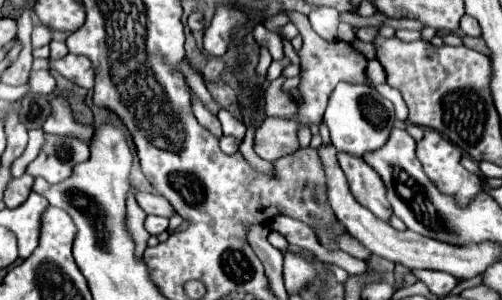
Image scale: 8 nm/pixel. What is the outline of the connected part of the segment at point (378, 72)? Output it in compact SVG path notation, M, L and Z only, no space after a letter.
M378 60L368 62L368 78L370 78L372 86L386 82L386 72L384 72L384 68L382 68L382 64Z

